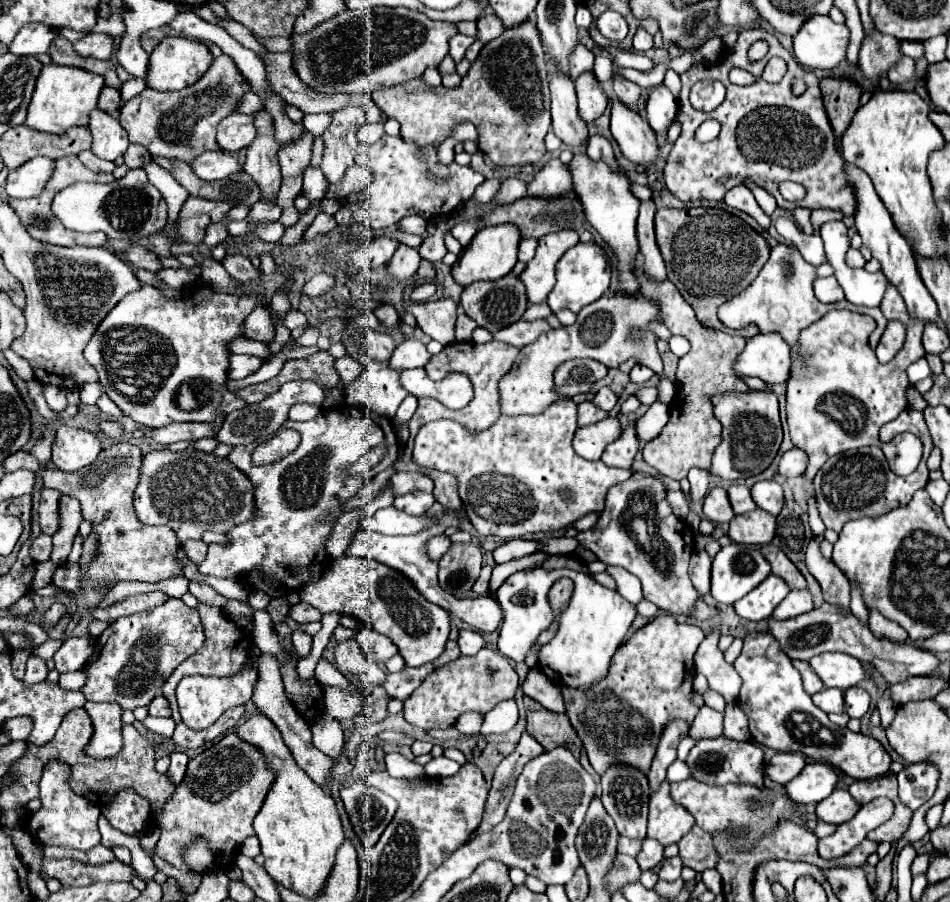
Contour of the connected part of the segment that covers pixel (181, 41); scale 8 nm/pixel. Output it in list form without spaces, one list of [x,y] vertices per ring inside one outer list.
[[[164,38],[152,52],[150,64],[148,64],[148,78],[146,86],[154,90],[180,90],[186,86],[196,84],[204,72],[208,72],[212,64],[212,54],[204,42],[192,40],[192,38]]]

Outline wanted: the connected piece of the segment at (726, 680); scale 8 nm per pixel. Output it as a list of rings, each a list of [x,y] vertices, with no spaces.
[[[714,628],[698,646],[694,662],[696,662],[696,670],[708,678],[708,686],[718,694],[722,694],[726,702],[734,702],[742,680],[734,672],[734,666],[724,660],[722,650],[718,648],[718,638],[720,632],[718,628]]]

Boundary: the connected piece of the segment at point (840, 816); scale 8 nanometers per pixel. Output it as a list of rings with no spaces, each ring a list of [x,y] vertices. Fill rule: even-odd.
[[[834,790],[826,800],[818,802],[816,816],[828,824],[844,824],[856,816],[860,810],[860,802],[856,802],[846,790]]]

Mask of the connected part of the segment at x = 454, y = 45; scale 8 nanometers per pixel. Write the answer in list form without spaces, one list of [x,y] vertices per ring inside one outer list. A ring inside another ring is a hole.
[[[464,34],[452,36],[452,40],[450,40],[450,54],[452,54],[454,62],[458,62],[458,60],[464,58],[464,52],[466,52],[466,48],[468,48],[472,42],[474,42],[472,36],[464,36]]]

